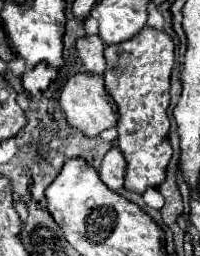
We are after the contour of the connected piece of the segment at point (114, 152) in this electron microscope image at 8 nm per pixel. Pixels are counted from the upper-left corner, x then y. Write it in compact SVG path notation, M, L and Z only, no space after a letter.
M117 144L111 146L111 150L105 154L101 168L99 168L99 178L103 184L111 190L123 188L123 172L125 172L125 160L121 156L121 150Z

